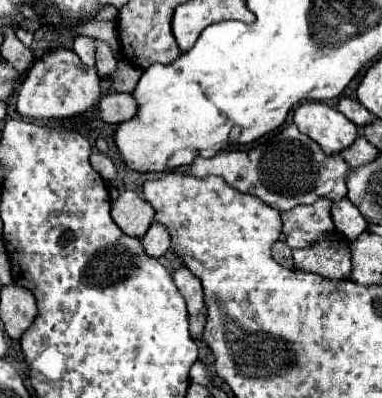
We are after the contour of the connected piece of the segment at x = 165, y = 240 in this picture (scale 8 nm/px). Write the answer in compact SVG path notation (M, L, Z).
M151 224L151 228L147 230L147 234L143 236L143 248L145 254L151 258L161 258L169 246L171 246L171 236L167 232L167 228L159 226L159 224Z

